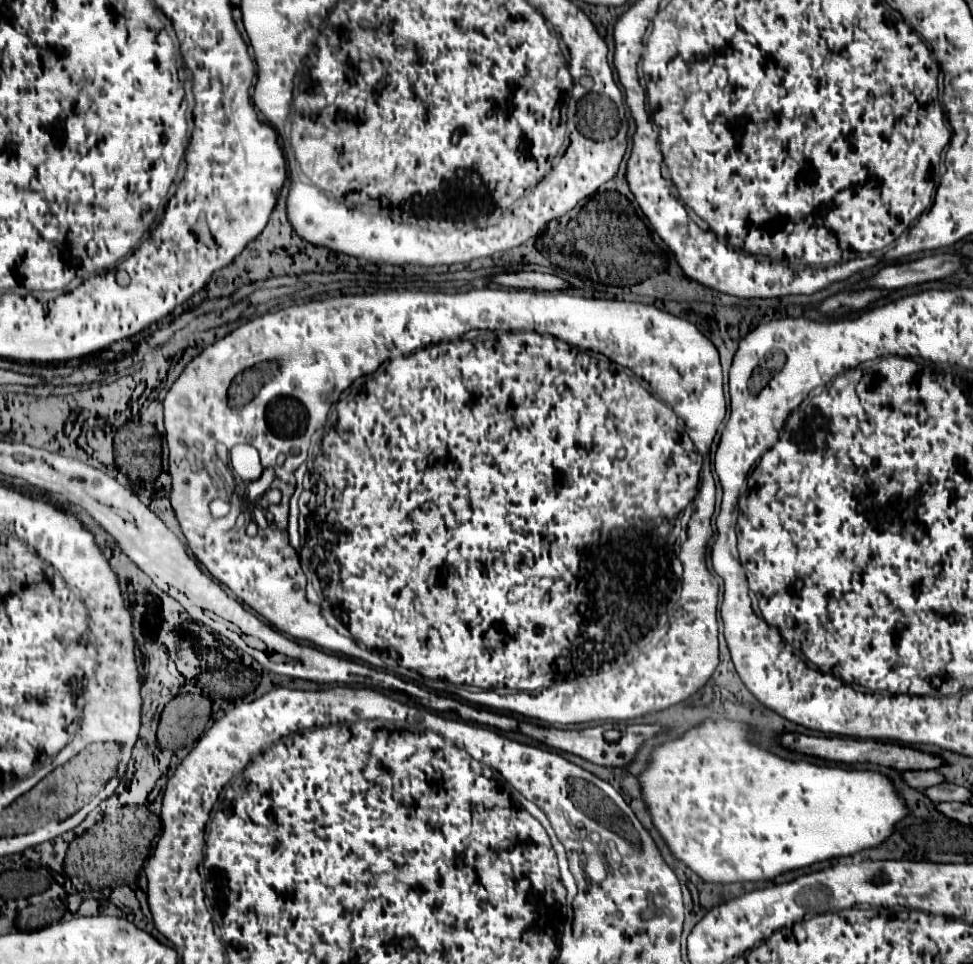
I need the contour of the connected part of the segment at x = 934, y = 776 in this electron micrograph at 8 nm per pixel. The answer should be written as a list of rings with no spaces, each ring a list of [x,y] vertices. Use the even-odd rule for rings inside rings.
[[[907,771],[903,773],[903,779],[915,789],[929,789],[947,781],[939,771]]]

